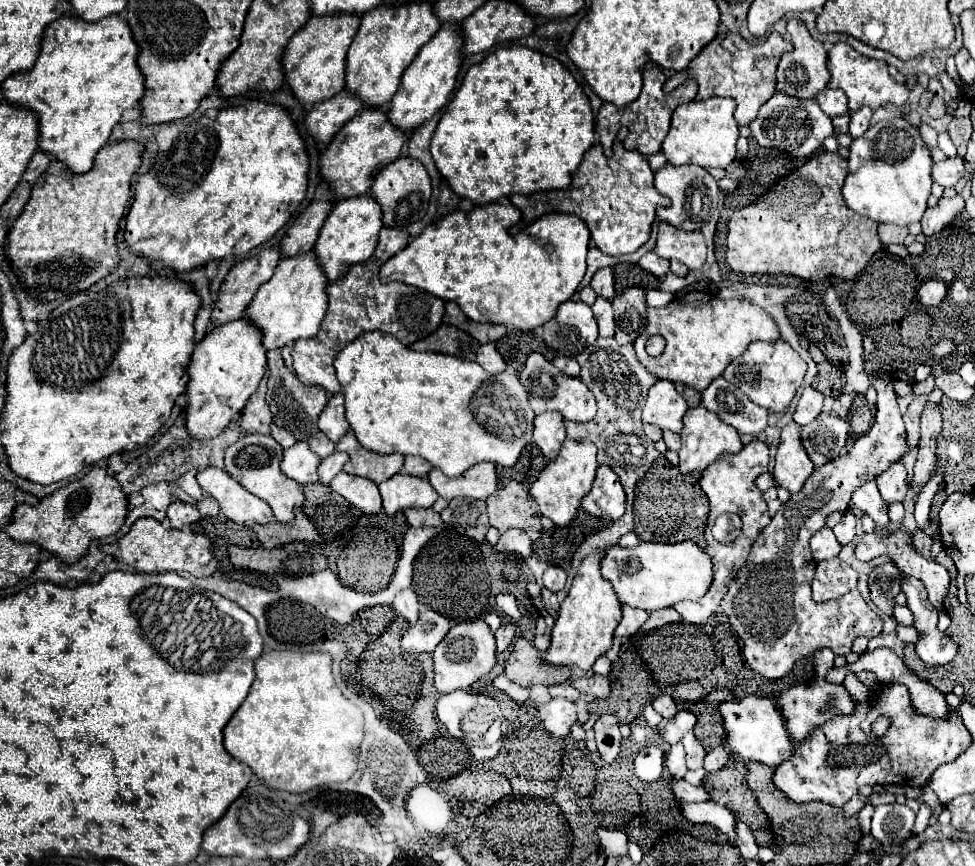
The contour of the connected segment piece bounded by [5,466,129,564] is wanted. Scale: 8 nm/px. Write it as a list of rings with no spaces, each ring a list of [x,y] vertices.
[[[93,466],[83,478],[69,482],[65,488],[59,488],[51,496],[45,496],[39,504],[19,504],[13,512],[13,522],[5,532],[15,542],[37,542],[41,548],[57,554],[67,564],[77,562],[93,538],[103,538],[115,534],[129,512],[129,502],[117,478],[107,472],[107,468]]]

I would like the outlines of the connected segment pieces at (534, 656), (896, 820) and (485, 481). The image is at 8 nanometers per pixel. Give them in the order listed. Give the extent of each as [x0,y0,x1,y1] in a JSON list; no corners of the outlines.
[[505,648,569,688],[871,804,916,846],[429,462,497,500]]

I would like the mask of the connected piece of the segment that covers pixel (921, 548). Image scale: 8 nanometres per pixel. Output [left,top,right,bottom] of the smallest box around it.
[913,530,933,556]

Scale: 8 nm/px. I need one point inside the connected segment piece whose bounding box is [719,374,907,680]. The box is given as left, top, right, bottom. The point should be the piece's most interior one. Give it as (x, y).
(769, 606)

